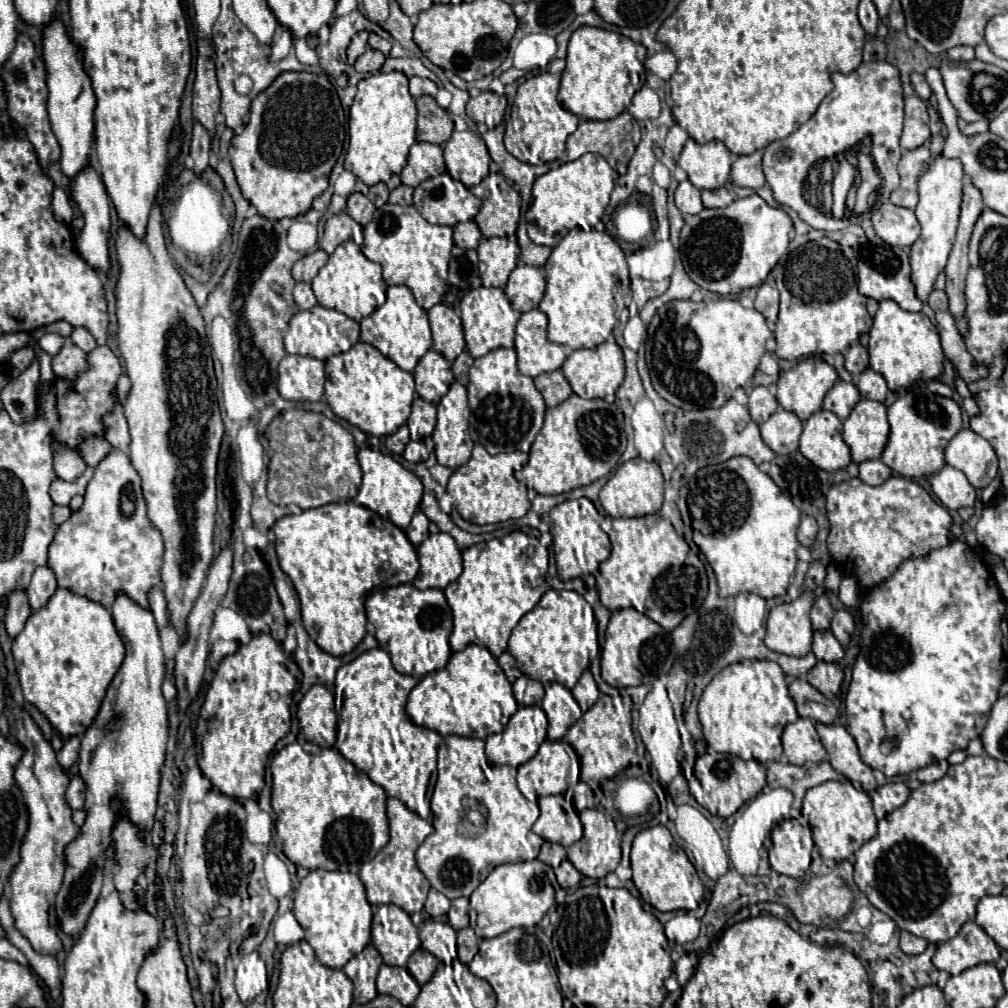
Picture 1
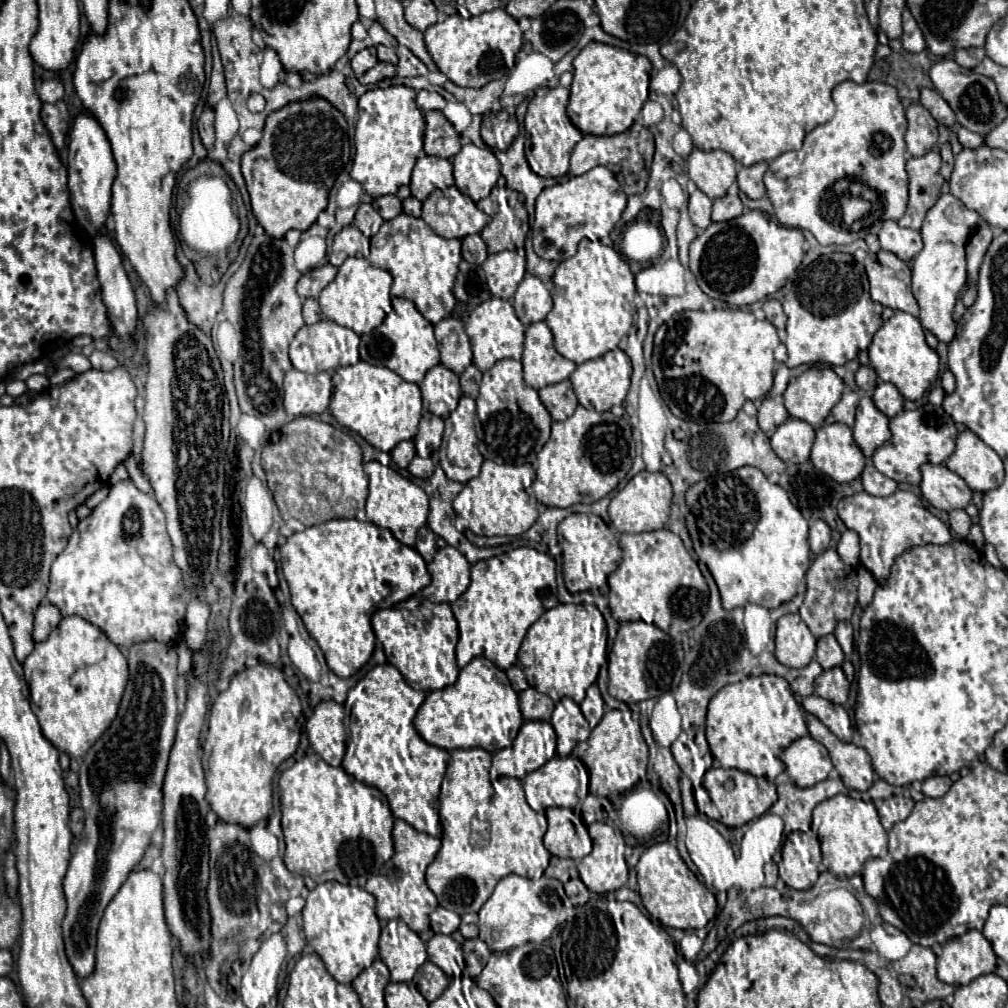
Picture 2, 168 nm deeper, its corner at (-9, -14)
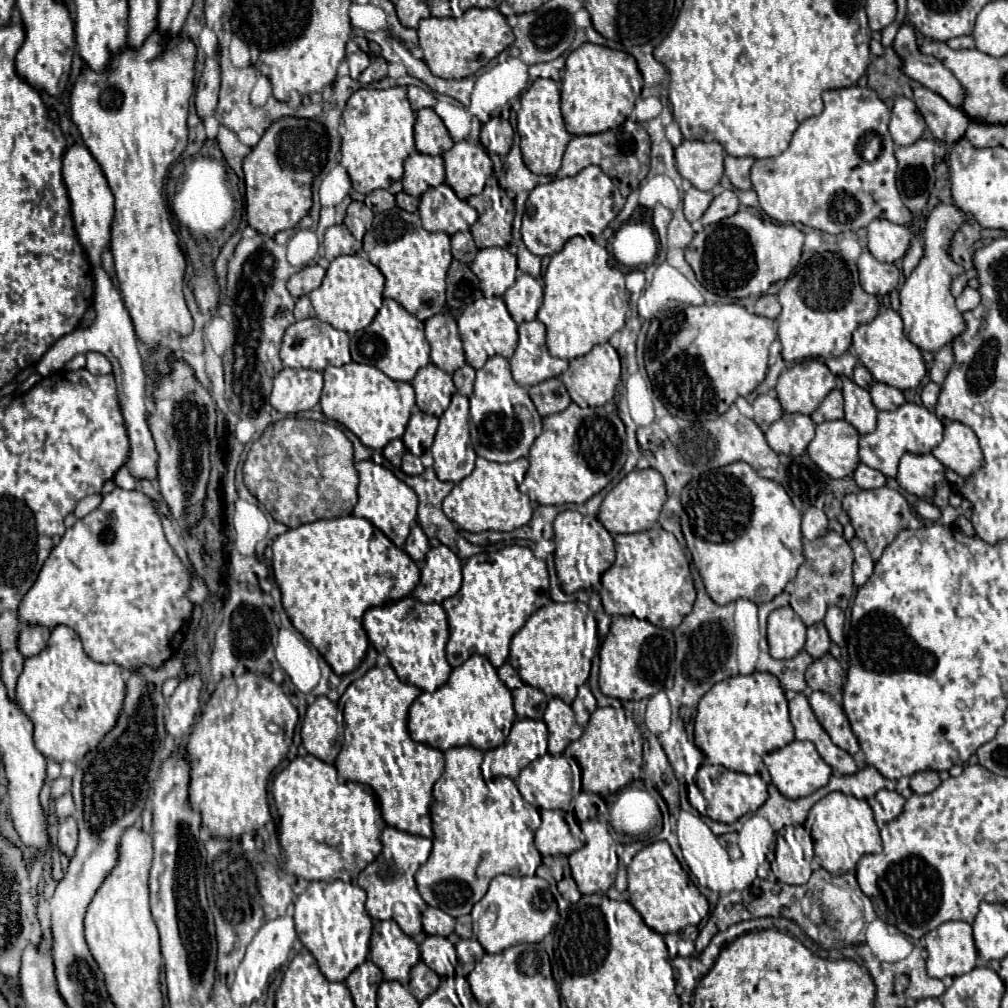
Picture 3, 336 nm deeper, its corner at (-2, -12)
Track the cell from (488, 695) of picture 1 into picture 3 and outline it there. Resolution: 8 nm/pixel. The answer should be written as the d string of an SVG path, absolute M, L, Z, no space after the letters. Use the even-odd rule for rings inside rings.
M472 655L466 663L452 669L446 685L434 693L420 693L420 697L410 705L408 731L414 741L440 751L460 745L472 745L480 751L488 751L504 743L514 721L516 713L510 689L500 681L496 669L486 657Z

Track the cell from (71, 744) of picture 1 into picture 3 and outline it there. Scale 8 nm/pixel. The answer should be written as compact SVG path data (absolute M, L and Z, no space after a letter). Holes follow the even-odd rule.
M64 793L58 801L56 801L56 813L60 819L72 815L72 809L74 809L74 803L72 803L72 795L70 793Z

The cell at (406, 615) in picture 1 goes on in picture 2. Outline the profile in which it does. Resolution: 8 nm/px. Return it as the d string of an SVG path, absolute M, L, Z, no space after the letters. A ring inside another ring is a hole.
M411 597L389 609L379 609L371 617L375 637L383 643L387 661L401 671L405 681L423 691L437 691L455 683L459 667L455 661L455 645L459 639L457 621L447 603L431 603Z

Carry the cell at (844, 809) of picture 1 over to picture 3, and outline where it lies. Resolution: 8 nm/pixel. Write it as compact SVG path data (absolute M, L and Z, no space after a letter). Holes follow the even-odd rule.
M828 793L812 807L804 825L812 836L820 865L832 875L846 875L854 871L862 855L882 851L880 831L874 823L874 813L870 805L852 795Z

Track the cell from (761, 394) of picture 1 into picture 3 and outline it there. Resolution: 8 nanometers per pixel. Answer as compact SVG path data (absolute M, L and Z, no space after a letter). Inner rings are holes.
M758 395L756 401L752 403L754 409L754 421L766 429L768 425L772 425L776 419L782 417L782 407L778 403L778 399L774 395Z

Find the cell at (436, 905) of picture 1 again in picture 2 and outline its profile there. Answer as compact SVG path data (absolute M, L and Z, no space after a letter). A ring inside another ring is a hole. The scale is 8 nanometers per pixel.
M437 907L431 913L431 929L435 933L443 933L443 935L451 935L453 931L459 929L459 915L455 911L449 911L445 907Z

